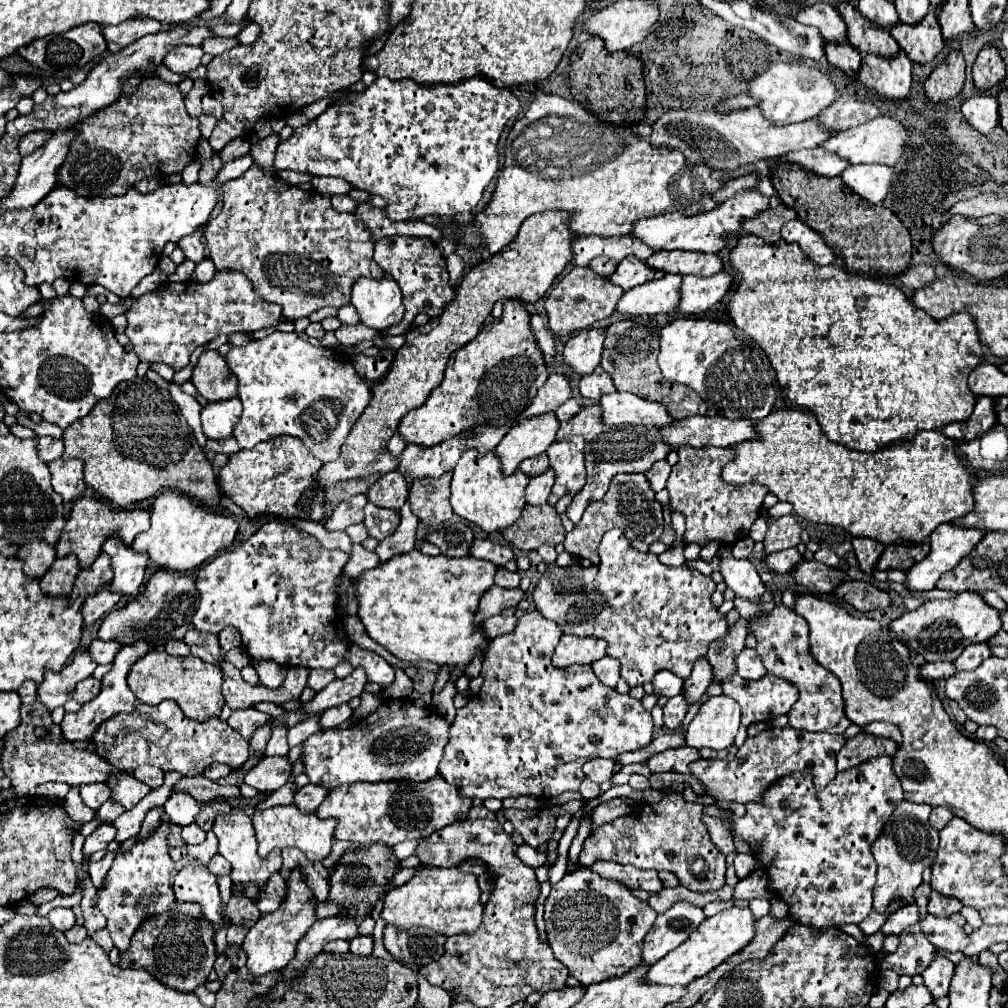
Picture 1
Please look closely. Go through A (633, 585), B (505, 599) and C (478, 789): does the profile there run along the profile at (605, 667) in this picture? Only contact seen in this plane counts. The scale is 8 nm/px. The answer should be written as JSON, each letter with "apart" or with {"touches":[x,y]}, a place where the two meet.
{"A":{"touches":[619,662]},"B":"apart","C":{"touches":[600,679]}}

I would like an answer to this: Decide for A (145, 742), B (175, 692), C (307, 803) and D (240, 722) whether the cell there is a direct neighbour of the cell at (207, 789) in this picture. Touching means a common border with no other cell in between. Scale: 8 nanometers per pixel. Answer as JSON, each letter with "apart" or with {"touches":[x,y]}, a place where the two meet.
{"A":{"touches":[192,775]},"B":"apart","C":"apart","D":"apart"}

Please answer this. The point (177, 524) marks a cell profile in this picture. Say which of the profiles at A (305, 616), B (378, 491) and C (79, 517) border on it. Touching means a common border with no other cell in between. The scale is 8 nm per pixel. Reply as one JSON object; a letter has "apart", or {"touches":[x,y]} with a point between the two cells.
{"A":{"touches":[213,557]},"B":"apart","C":{"touches":[145,528]}}

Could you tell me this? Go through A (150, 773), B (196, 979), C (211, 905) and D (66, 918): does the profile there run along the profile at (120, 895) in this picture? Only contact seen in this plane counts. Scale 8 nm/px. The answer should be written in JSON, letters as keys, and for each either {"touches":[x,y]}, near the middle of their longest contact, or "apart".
{"A":"apart","B":{"touches":[143,922]},"C":{"touches":[172,883]},"D":"apart"}

